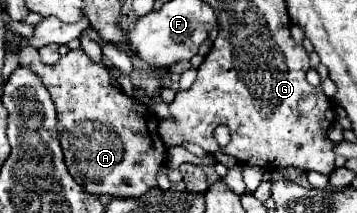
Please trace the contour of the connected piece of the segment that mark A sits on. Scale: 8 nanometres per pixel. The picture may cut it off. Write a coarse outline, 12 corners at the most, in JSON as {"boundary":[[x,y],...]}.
{"boundary":[[81,49],[19,51],[93,195],[141,197],[167,161],[157,115]]}

